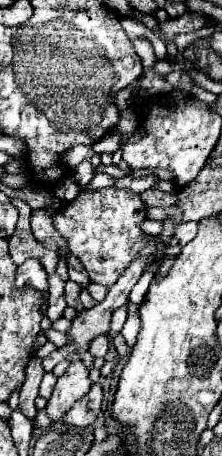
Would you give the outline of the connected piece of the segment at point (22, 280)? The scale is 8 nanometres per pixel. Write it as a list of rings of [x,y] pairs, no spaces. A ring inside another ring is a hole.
[[[28,259],[24,261],[18,271],[16,271],[16,285],[18,287],[34,287],[38,291],[48,291],[48,281],[46,281],[46,271],[38,259]]]

